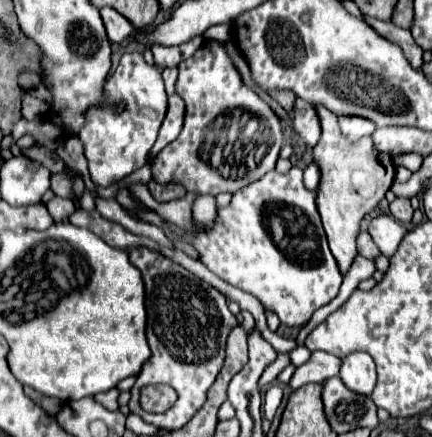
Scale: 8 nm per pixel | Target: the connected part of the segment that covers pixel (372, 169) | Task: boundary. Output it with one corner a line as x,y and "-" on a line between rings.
316,105
316,113
322,125
320,141
312,149
314,163
320,169
316,203
318,203
318,213
322,217
322,225
324,225
332,255
338,261
340,271
346,273
352,259
356,257
356,237
360,233
360,221
364,219
364,215
376,209
376,205
384,199
386,191
390,189
394,181
394,163
382,157
372,143
346,141
340,133
336,115
330,113
326,107

